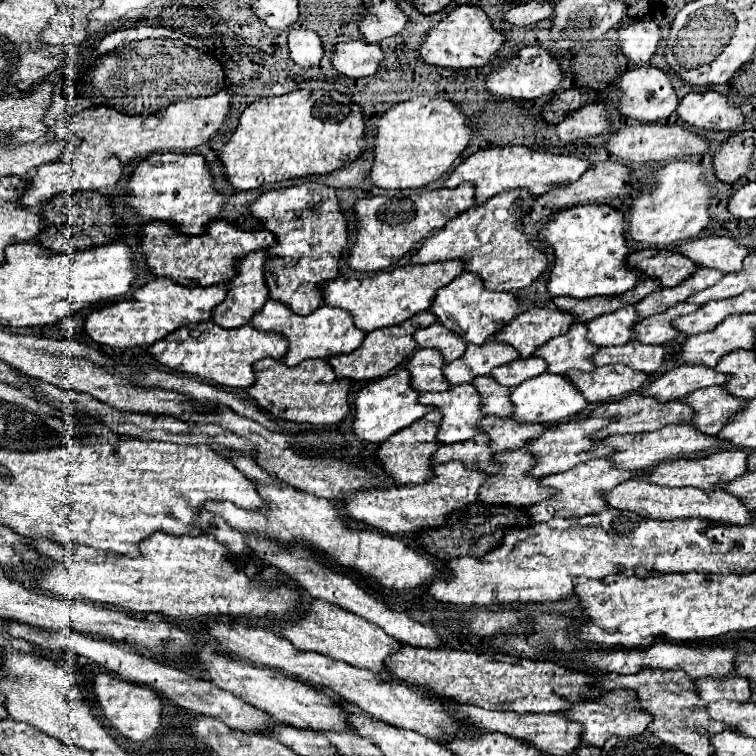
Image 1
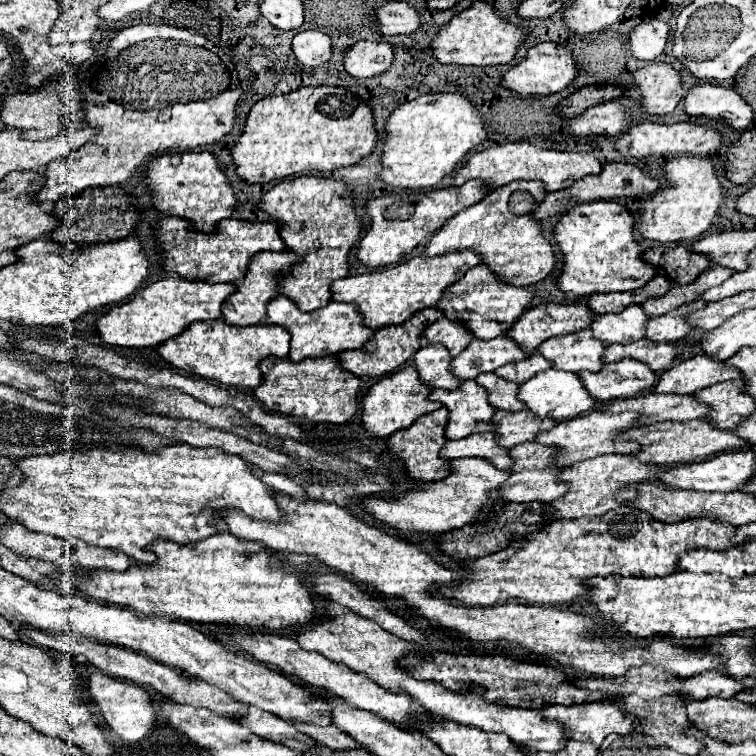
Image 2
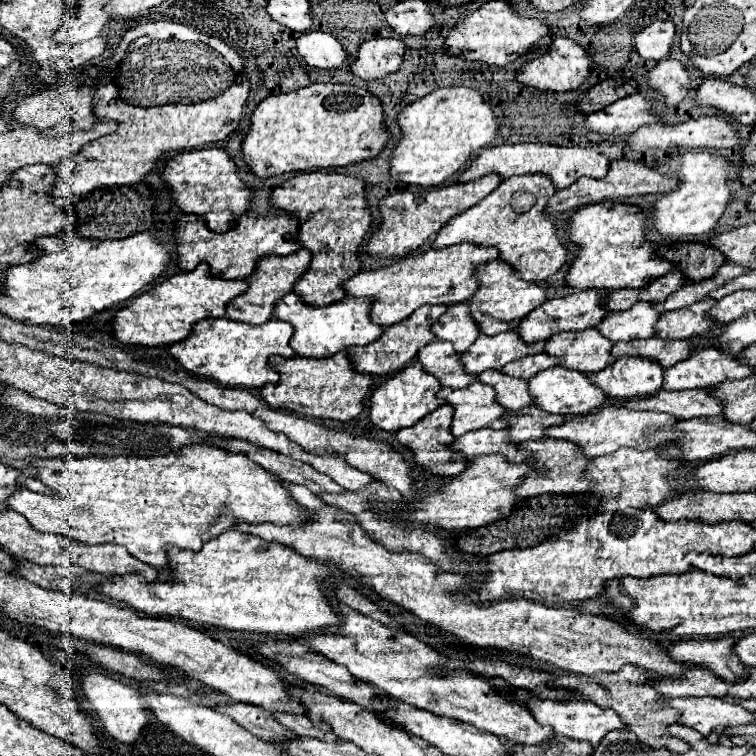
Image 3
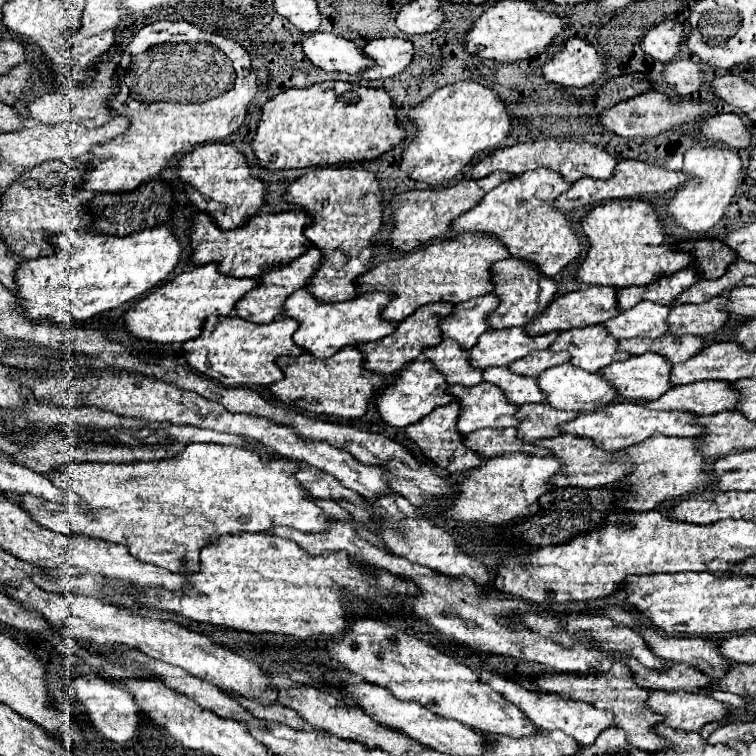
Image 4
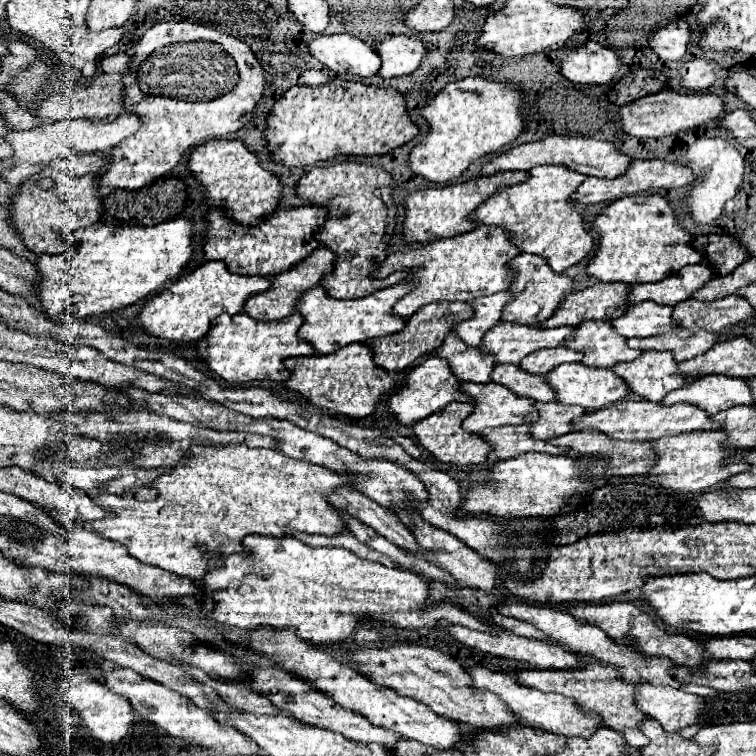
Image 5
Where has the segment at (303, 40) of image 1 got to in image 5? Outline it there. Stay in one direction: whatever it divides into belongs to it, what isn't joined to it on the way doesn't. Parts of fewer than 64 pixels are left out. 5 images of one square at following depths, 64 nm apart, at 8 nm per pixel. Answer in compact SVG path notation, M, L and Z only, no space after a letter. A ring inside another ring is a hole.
M324 34L308 44L308 50L338 74L376 76L382 66L380 54L352 34Z

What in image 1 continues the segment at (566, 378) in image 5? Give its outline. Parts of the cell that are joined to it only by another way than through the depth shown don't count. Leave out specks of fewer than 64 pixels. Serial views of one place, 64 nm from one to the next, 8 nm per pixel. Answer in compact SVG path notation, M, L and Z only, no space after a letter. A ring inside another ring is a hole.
M544 372L532 380L526 380L524 384L520 384L518 388L512 390L512 402L516 406L512 418L516 420L524 420L524 422L544 422L544 424L552 424L552 422L560 422L564 418L572 418L578 412L582 412L588 402L582 396L582 392L568 380L568 376L564 374L552 374L552 372Z

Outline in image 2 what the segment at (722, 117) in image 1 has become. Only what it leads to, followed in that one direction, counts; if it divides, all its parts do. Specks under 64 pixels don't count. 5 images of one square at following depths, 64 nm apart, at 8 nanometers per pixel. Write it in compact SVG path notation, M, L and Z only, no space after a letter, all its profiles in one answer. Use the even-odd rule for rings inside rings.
M698 82L684 100L684 110L690 116L710 116L714 120L724 118L732 128L746 130L754 122L754 110L732 88Z

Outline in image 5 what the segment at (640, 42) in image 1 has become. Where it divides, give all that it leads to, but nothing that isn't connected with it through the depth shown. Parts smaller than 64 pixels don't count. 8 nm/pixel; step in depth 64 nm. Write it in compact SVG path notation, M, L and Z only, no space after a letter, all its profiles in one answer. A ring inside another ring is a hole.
M670 22L668 26L660 28L652 40L650 48L666 62L678 62L690 54L690 36L692 28L688 22Z

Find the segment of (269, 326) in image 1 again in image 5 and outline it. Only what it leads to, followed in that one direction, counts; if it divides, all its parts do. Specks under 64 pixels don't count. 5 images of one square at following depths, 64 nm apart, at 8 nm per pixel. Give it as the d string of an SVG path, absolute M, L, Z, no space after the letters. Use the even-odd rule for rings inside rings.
M400 282L390 288L382 288L370 296L364 298L352 298L352 300L338 300L328 296L328 292L322 286L316 286L308 292L304 292L304 298L298 304L298 312L304 318L304 324L300 328L300 338L310 342L318 354L330 354L336 352L352 342L366 342L378 336L396 334L404 328L406 320L396 316L392 312L394 304L404 298L408 292L412 292L416 284L412 282Z

